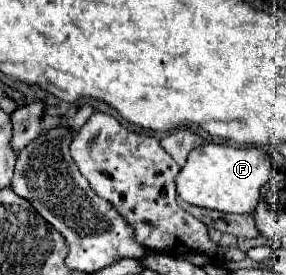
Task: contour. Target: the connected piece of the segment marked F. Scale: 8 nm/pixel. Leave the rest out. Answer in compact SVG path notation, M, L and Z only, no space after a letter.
M206 143L188 155L188 161L180 169L174 185L176 195L190 205L222 213L254 213L260 199L260 187L270 181L270 173L270 157L260 147L230 147Z

